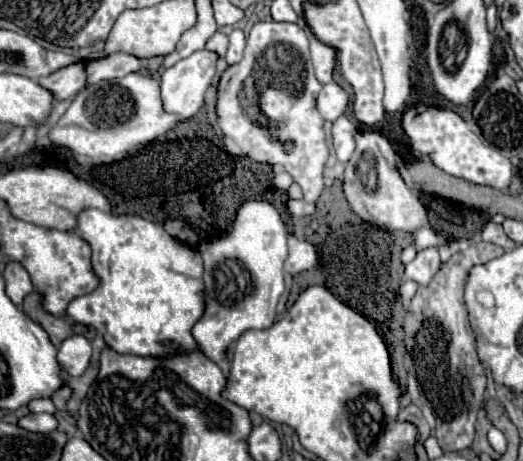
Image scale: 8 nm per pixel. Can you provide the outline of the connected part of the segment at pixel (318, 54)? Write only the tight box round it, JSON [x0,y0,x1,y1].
[309,34,337,84]

